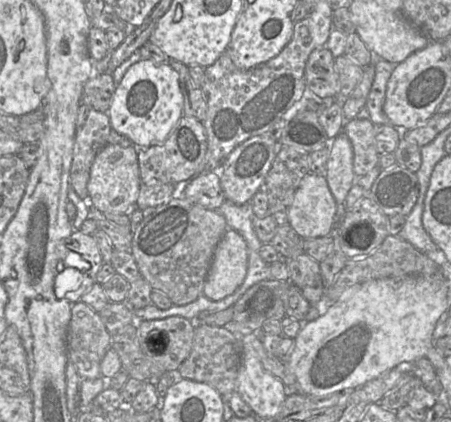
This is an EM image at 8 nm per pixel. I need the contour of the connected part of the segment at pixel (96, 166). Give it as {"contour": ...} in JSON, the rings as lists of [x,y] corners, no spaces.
{"contour":[[[108,144],[96,155],[87,189],[92,205],[102,213],[127,214],[135,208],[142,185],[138,162],[139,148]]]}

